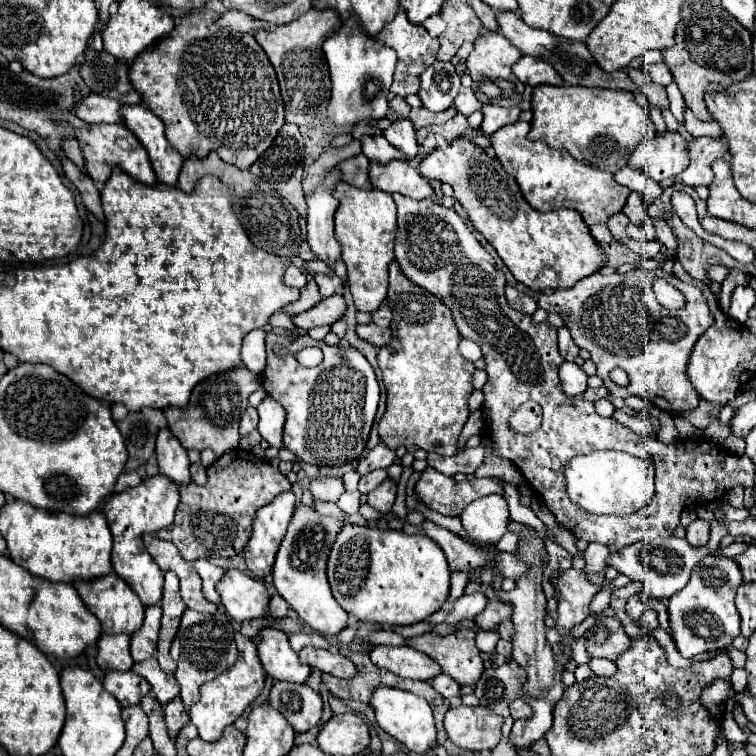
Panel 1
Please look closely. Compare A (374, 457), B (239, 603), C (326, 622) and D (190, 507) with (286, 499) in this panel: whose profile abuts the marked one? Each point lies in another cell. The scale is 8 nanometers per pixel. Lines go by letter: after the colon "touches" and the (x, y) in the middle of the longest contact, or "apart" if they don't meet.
A: apart
B: touches (254, 576)
C: touches (282, 540)
D: touches (255, 516)

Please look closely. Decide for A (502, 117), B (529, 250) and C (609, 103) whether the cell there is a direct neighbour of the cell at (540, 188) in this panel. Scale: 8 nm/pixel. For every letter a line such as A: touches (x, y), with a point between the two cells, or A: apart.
A: touches (504, 126)
B: touches (529, 202)
C: touches (567, 152)

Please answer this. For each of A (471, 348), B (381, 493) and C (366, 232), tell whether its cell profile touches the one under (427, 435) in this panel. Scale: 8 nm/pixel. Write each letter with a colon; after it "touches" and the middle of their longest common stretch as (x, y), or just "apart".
A: touches (461, 353)
B: apart
C: touches (388, 280)

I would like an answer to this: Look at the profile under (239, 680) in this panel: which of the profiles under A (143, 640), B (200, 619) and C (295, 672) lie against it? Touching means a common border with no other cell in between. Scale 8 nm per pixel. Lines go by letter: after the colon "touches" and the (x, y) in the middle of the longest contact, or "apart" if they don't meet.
A: apart
B: touches (218, 674)
C: touches (258, 657)

